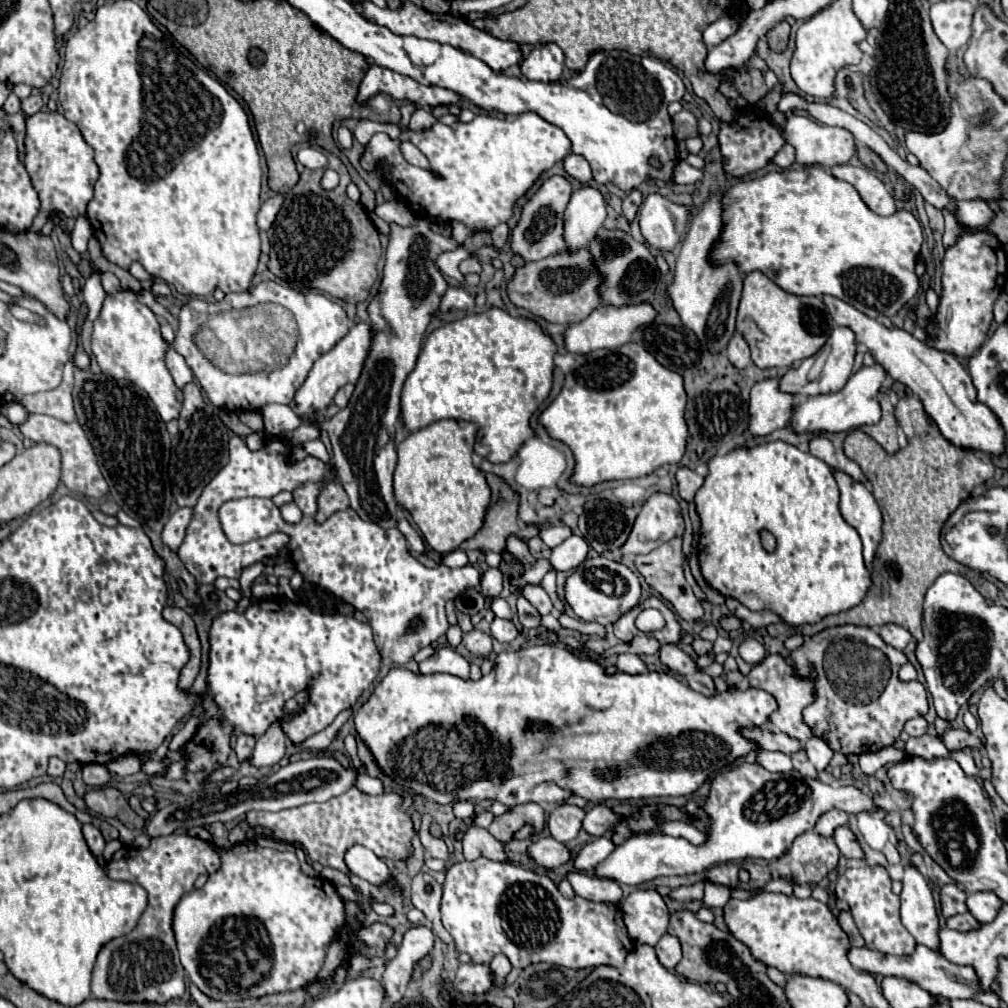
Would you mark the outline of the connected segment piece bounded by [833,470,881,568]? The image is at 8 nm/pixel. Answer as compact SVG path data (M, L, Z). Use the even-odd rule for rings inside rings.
M833 472L841 490L841 514L859 532L863 540L863 558L867 568L871 568L873 554L881 541L881 510L873 494L863 482L853 480L849 474Z

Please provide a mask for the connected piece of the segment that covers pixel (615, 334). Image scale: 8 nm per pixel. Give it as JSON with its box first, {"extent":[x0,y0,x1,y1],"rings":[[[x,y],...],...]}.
{"extent":[565,302,657,354],"rings":[[[649,302],[627,304],[625,308],[613,308],[611,304],[603,304],[603,306],[595,308],[583,322],[571,324],[565,330],[567,350],[575,352],[575,354],[587,354],[587,352],[601,350],[601,348],[617,348],[621,344],[627,344],[631,340],[635,328],[641,328],[641,324],[649,324],[649,320],[653,320],[653,316],[657,316],[657,312],[653,312],[653,306]]]}

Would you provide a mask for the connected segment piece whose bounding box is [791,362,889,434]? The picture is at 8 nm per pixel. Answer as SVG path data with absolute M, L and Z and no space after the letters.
M881 364L873 366L863 366L859 372L855 372L847 384L839 392L831 392L825 396L805 396L797 398L793 406L793 418L791 418L791 428L795 432L849 432L853 428L865 426L865 424L877 424L881 420L881 384L889 374Z

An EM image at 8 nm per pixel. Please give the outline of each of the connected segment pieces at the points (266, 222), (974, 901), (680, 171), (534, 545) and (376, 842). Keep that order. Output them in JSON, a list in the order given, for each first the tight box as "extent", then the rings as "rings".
[{"extent":[257,194,285,230],"rings":[[[277,194],[277,196],[269,198],[269,200],[261,206],[259,216],[257,216],[257,226],[259,226],[261,230],[269,230],[269,228],[271,228],[271,224],[273,224],[273,220],[275,220],[277,212],[281,210],[283,200],[285,200],[285,198],[283,198],[281,194]]]},{"extent":[967,892,1003,924],"rings":[[[975,892],[975,894],[969,894],[969,898],[967,898],[969,912],[981,924],[989,924],[989,920],[993,920],[993,916],[997,916],[997,908],[1001,908],[1001,904],[1003,904],[1003,900],[993,892]]]},{"extent":[673,160,701,184],"rings":[[[683,160],[675,166],[673,170],[673,180],[677,184],[695,184],[701,180],[701,170],[695,170],[691,166],[687,166]]]},{"extent":[527,536,551,559],"rings":[[[533,536],[531,540],[527,540],[527,546],[529,546],[531,554],[533,554],[536,559],[549,559],[551,556],[551,548],[545,546],[545,542],[541,540],[541,536]]]},{"extent":[247,788,413,872],"rings":[[[349,788],[349,792],[335,796],[323,804],[303,804],[279,812],[253,810],[247,814],[247,820],[251,822],[251,826],[263,826],[273,830],[275,838],[281,842],[301,844],[313,862],[347,872],[343,864],[343,854],[353,844],[361,844],[373,850],[379,858],[391,858],[395,862],[413,856],[413,824],[411,818],[403,810],[399,810],[399,804],[401,798],[397,794],[371,796],[359,792],[357,788]]]}]

